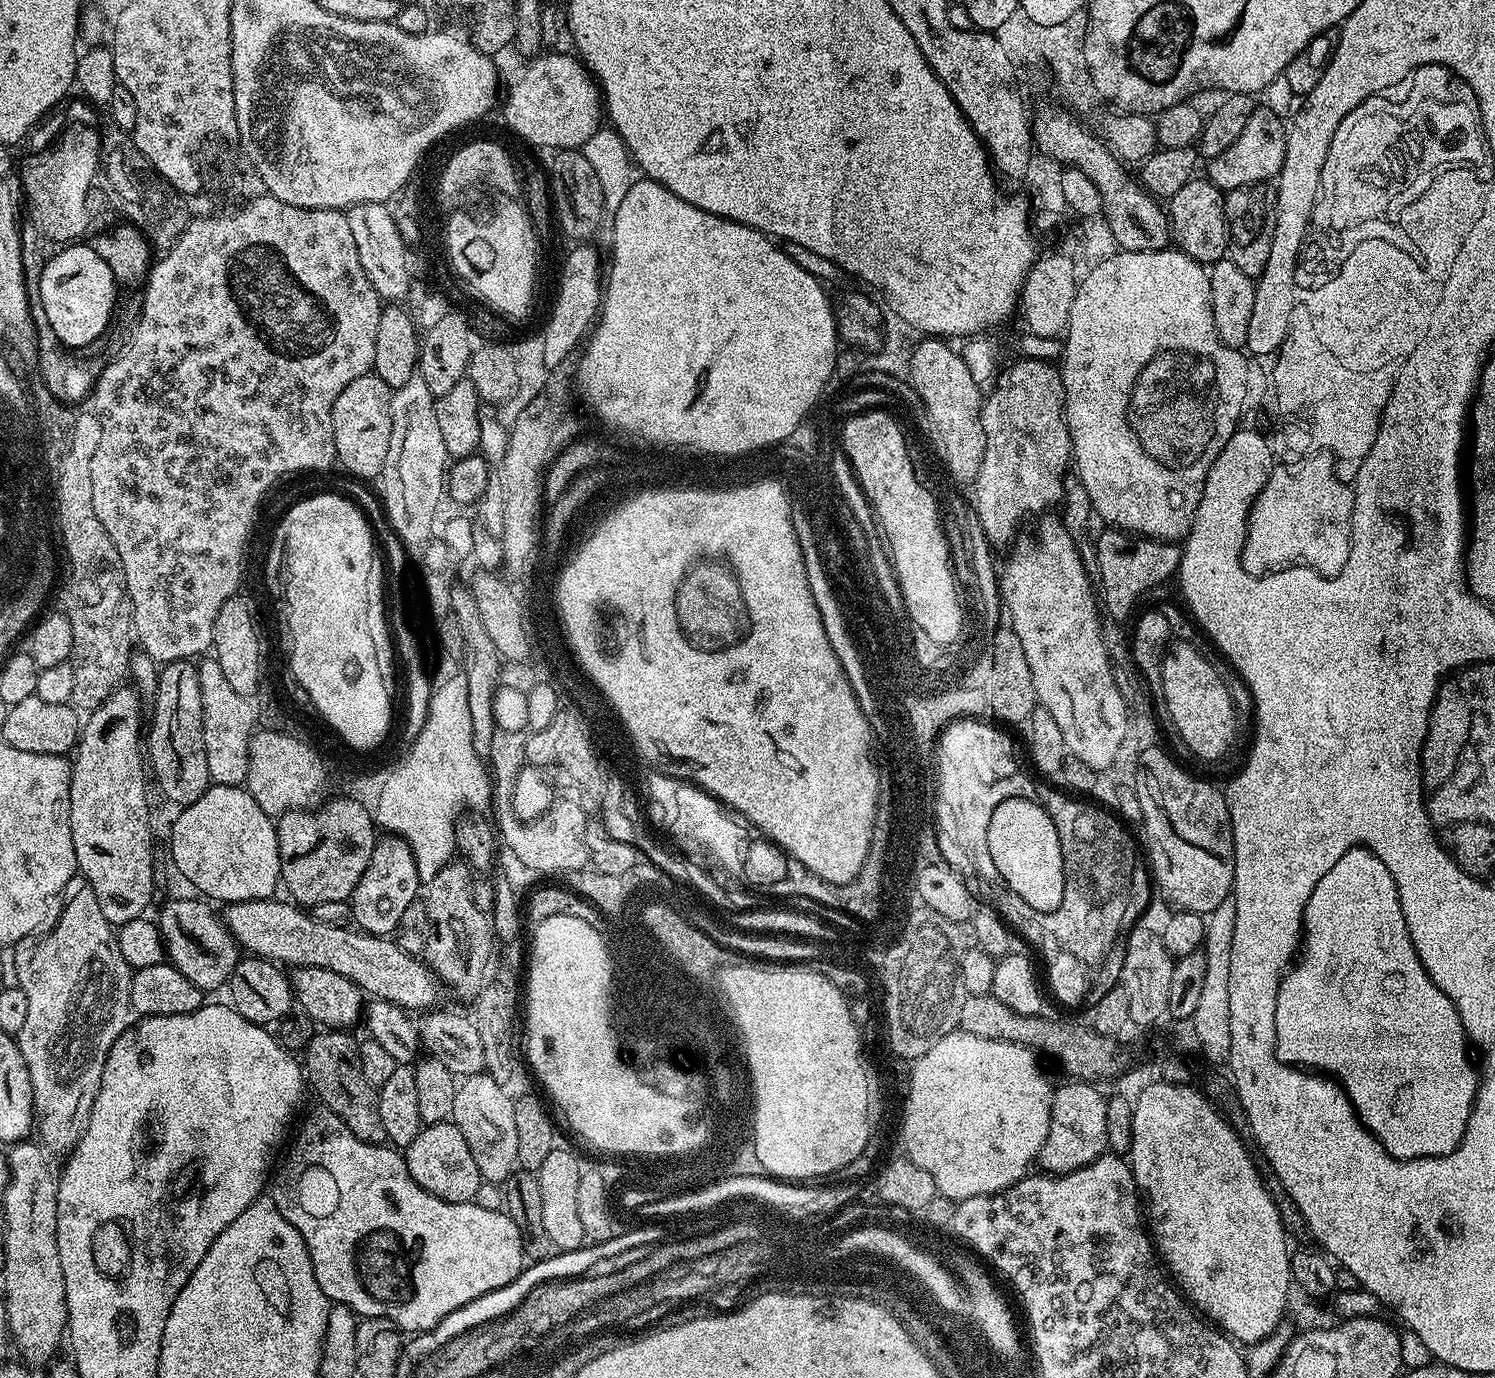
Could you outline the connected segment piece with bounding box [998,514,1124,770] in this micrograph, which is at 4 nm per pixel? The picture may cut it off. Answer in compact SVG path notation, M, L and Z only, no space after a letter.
M1048 514L1040 522L1036 528L1036 540L1021 539L1011 545L1012 557L1005 562L1004 573L1000 572L998 576L998 596L1006 612L1012 615L1010 627L1022 642L1022 654L1026 654L1026 662L1034 678L1039 707L1050 710L1054 722L1058 722L1062 730L1064 745L1071 755L1082 758L1086 766L1108 770L1115 765L1112 763L1116 755L1122 752L1119 738L1123 735L1124 708L1120 695L1117 695L1115 674L1111 666L1105 664L1110 648L1104 645L1104 636L1100 633L1102 608L1074 538L1063 519L1056 517L1055 520L1052 514Z

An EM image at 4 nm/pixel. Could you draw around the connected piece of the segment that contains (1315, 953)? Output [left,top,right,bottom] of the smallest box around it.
[1274,847,1478,1160]

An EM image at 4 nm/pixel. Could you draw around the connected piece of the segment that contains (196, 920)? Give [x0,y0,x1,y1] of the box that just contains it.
[156,899,240,992]

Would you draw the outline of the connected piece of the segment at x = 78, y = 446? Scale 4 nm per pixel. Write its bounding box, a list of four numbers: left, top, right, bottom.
[54,410,134,714]

